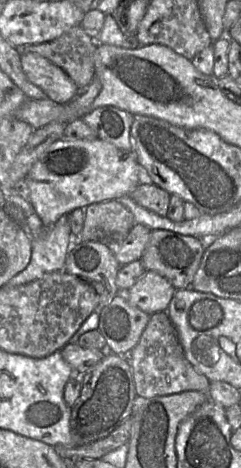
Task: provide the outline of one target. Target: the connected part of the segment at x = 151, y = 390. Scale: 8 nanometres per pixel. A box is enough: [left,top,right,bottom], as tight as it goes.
[125,311,210,401]

